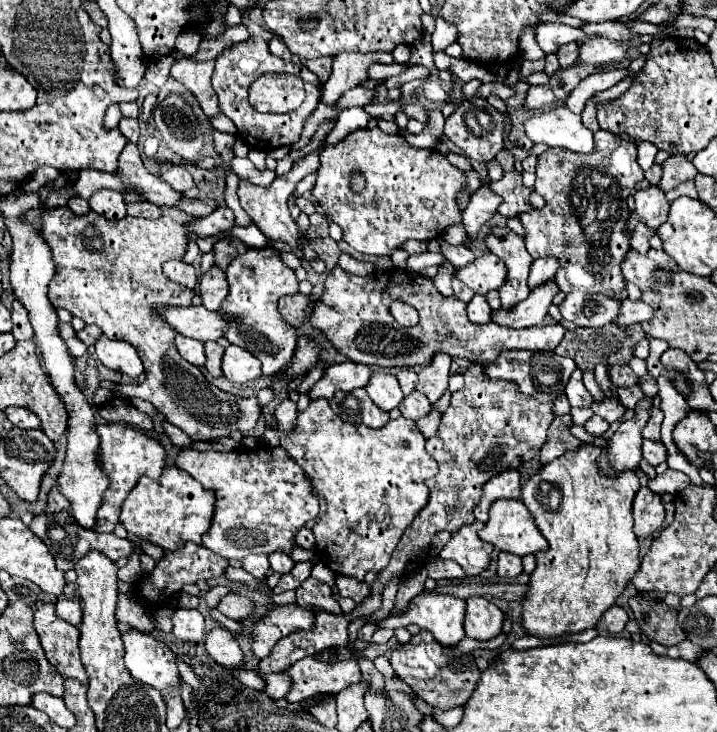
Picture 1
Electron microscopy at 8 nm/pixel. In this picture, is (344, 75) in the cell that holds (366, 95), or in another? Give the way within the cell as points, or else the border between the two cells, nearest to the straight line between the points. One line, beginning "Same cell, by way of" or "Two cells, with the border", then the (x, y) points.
Two cells, with the border (337, 105), (337, 103), (342, 99), (342, 96), (345, 95), (347, 91), (350, 91), (352, 88), (355, 88), (356, 86), (360, 85)

